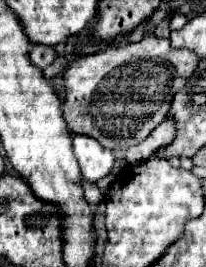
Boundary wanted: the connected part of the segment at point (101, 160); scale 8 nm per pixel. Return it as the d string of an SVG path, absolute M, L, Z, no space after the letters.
M73 136L73 150L75 158L81 168L81 176L89 182L97 182L99 178L107 176L113 168L113 152L101 146L91 136Z

